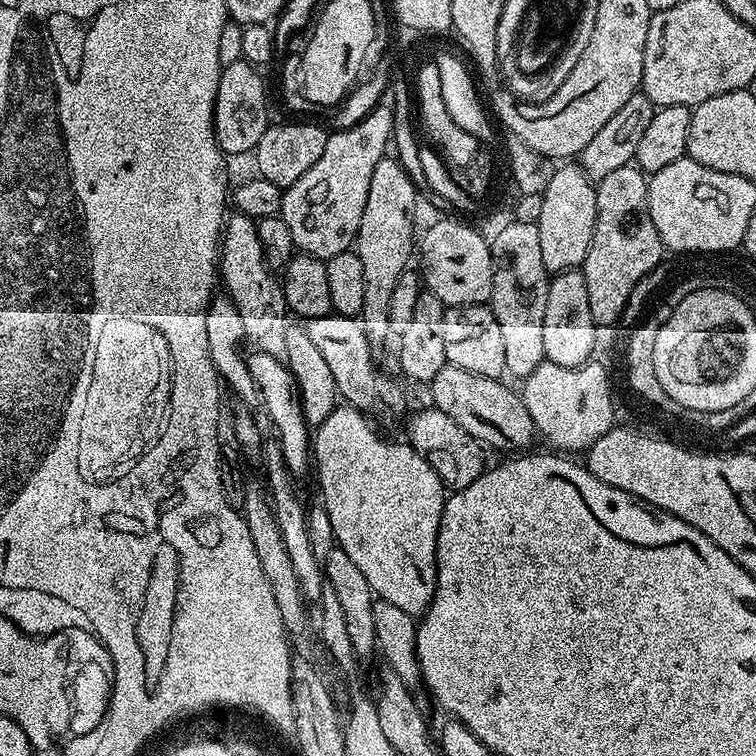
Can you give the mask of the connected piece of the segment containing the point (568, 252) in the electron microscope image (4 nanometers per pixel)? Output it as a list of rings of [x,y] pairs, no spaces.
[[[564,162],[557,167],[550,178],[550,186],[546,186],[542,195],[542,214],[536,219],[538,242],[542,242],[542,262],[549,274],[579,269],[594,238],[598,214],[596,184],[588,179],[579,163]]]

